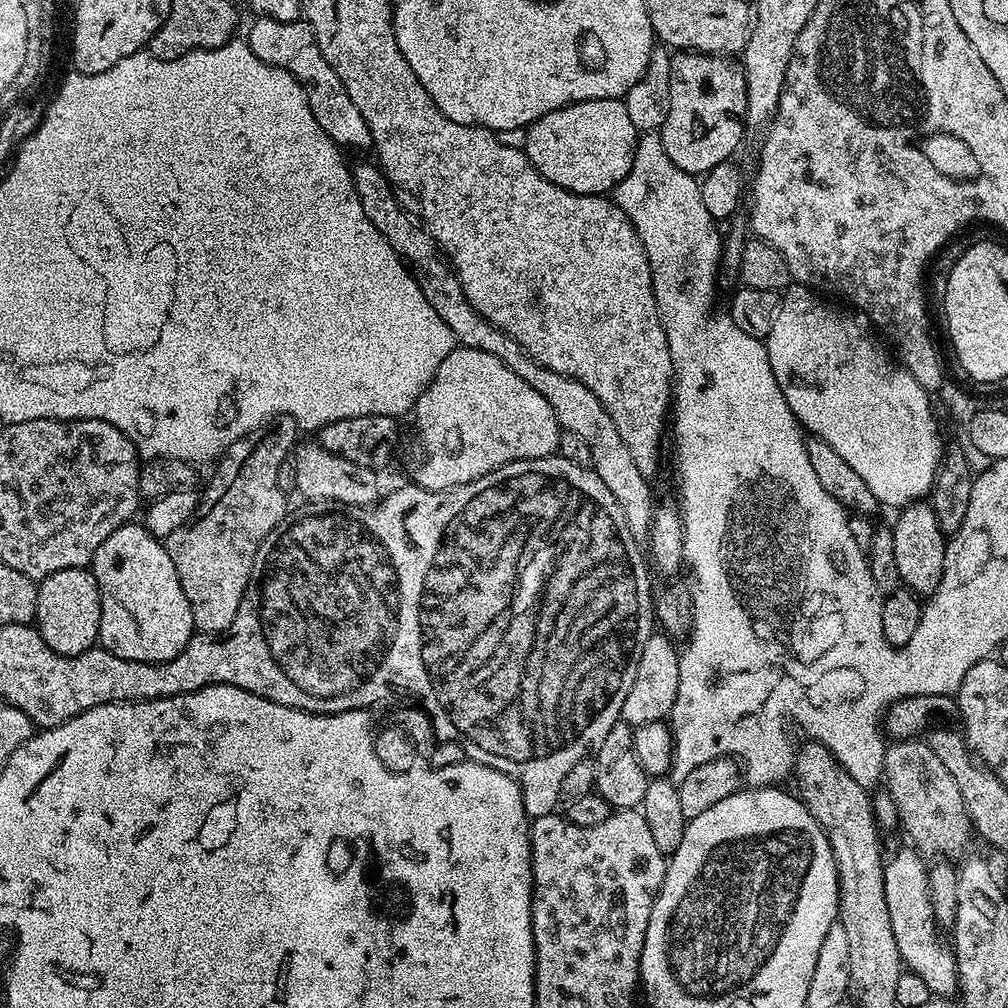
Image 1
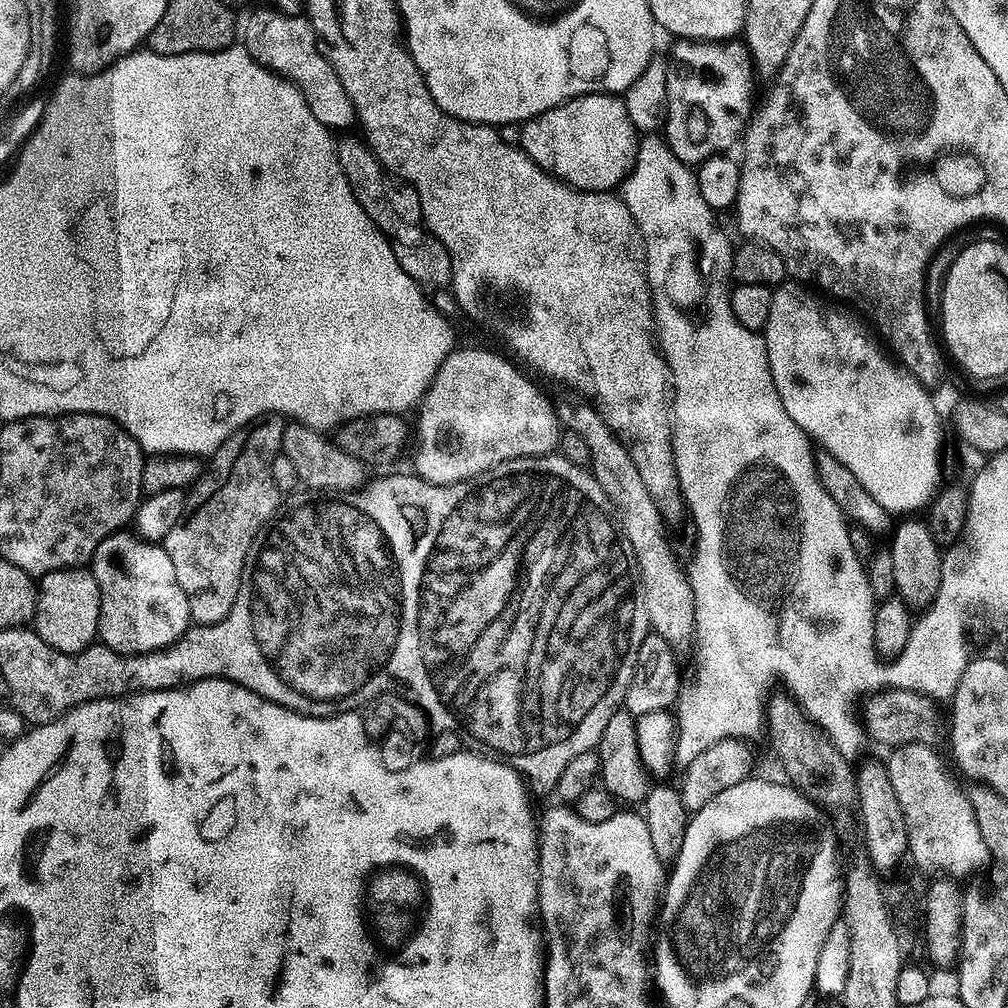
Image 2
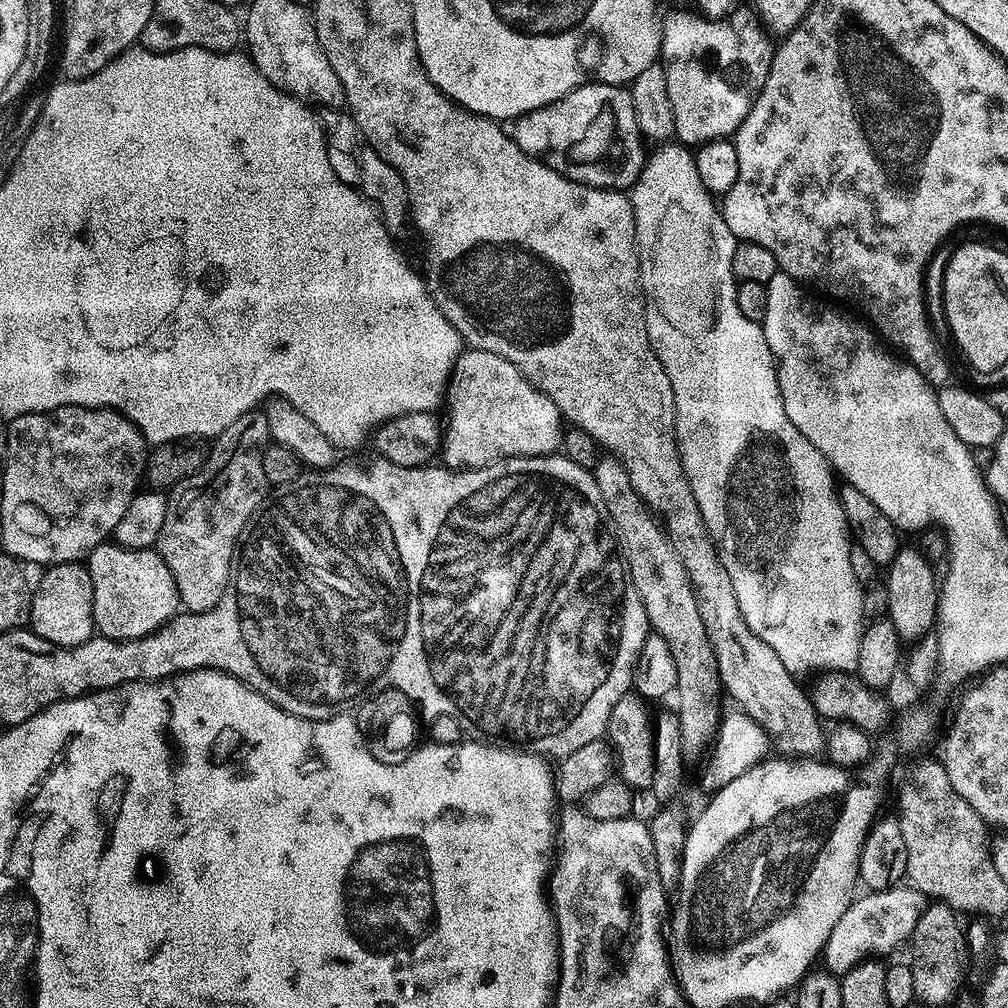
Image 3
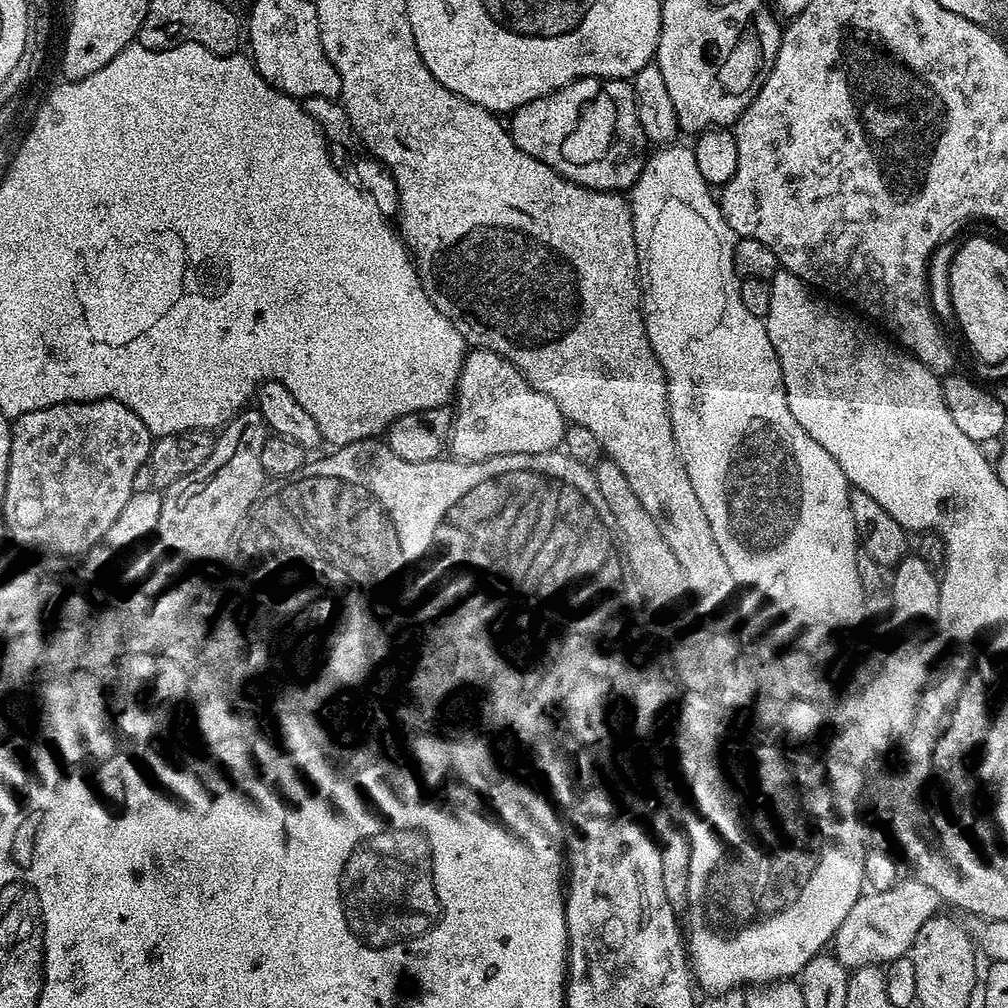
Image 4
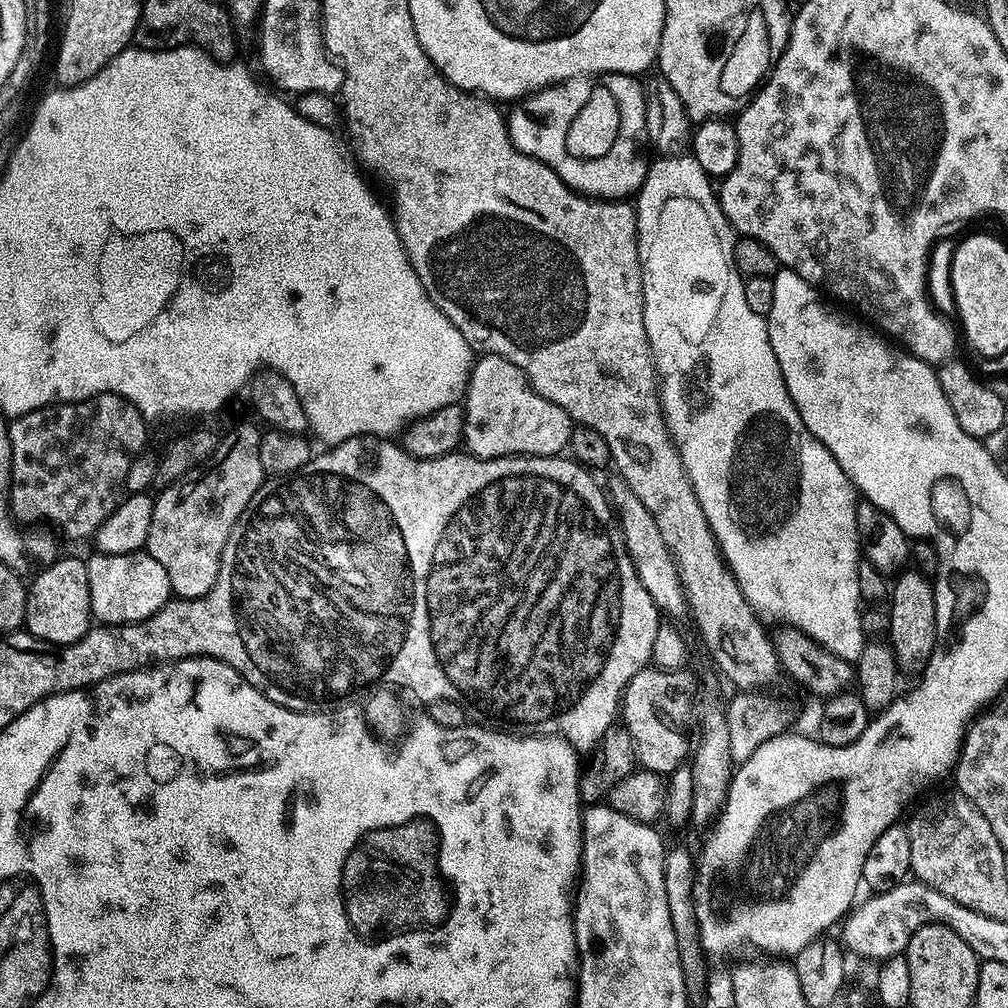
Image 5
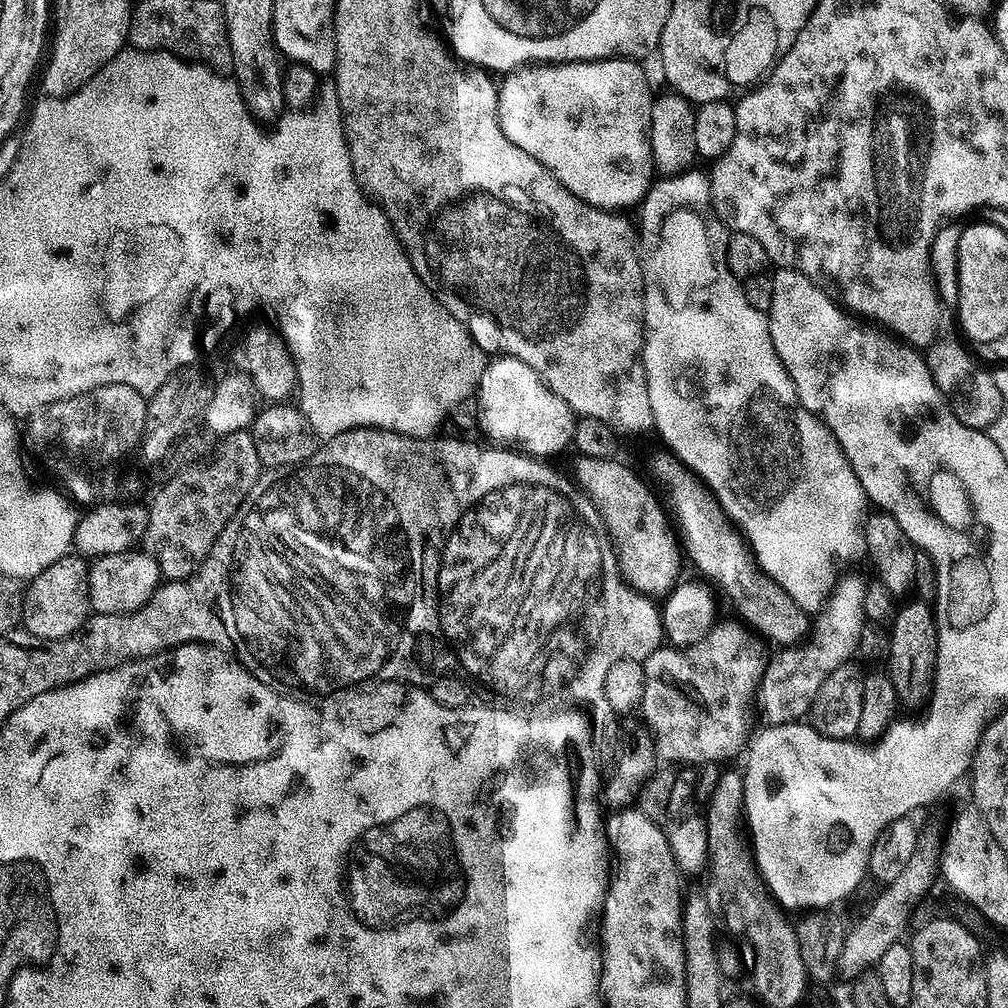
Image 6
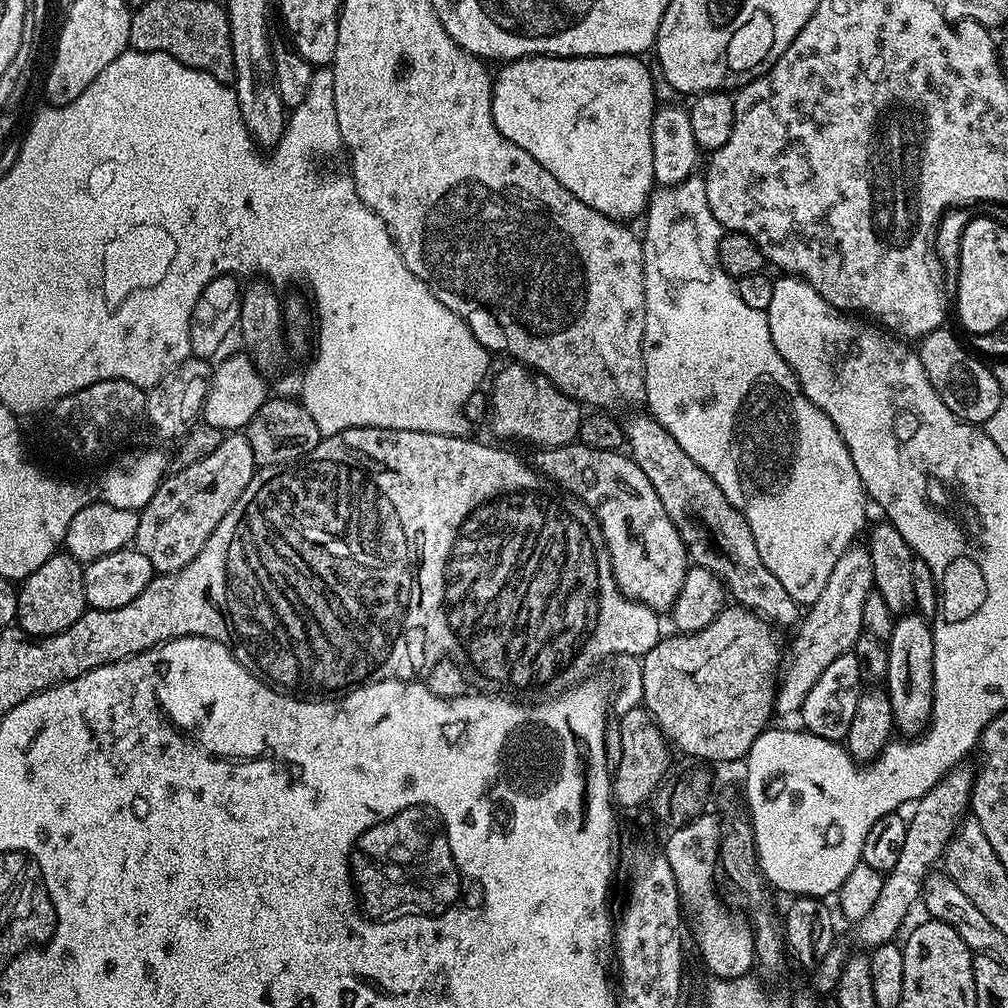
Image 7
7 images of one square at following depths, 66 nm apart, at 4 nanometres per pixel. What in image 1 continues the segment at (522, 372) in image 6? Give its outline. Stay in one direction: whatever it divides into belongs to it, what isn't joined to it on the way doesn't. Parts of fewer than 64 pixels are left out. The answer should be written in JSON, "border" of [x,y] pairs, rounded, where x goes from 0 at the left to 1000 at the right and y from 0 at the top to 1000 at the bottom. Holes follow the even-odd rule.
{"border":[[[453,343],[435,363],[431,375],[413,397],[411,414],[421,429],[423,458],[412,479],[428,488],[441,488],[451,480],[465,480],[511,456],[533,456],[547,452],[555,445],[556,421],[550,407],[530,383],[526,383],[510,367],[502,364],[490,351]]]}

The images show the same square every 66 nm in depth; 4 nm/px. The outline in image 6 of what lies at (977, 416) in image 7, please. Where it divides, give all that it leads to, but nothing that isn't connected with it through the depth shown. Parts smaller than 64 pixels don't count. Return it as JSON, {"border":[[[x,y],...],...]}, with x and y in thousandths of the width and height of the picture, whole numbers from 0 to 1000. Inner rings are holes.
{"border":[[[935,337],[919,349],[923,371],[931,387],[937,390],[940,400],[944,402],[945,411],[958,423],[977,427],[997,408],[998,403],[987,375],[976,366],[979,364],[965,350],[964,353],[948,337]]]}

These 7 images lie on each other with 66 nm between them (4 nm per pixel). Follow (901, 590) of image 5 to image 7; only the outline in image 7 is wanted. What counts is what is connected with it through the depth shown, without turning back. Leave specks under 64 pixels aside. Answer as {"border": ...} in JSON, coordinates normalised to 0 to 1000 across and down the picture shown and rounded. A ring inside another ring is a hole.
{"border":[[[897,609],[885,620],[885,630],[879,635],[881,645],[881,669],[879,684],[886,700],[887,718],[897,728],[913,728],[925,712],[925,678],[927,677],[927,633],[924,618],[913,609]]]}

